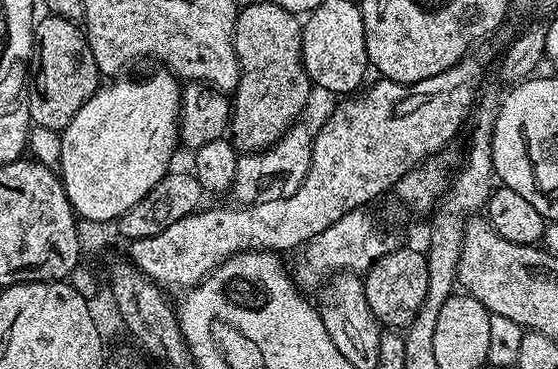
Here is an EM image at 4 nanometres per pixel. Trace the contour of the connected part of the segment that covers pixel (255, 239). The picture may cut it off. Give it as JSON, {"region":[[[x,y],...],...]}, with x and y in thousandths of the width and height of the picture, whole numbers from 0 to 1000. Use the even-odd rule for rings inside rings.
{"region":[[[844,144],[817,176],[796,187],[796,198],[781,198],[781,209],[767,209],[760,220],[704,225],[701,214],[679,211],[677,225],[665,222],[633,263],[615,266],[608,276],[613,282],[579,328],[577,347],[561,358],[563,390],[552,480],[545,480],[538,512],[530,512],[523,534],[502,545],[418,556],[419,561],[384,561],[378,572],[357,566],[315,599],[315,610],[301,610],[301,621],[294,621],[294,631],[280,631],[280,642],[238,650],[231,661],[231,710],[299,791],[332,794],[375,751],[403,702],[412,702],[432,680],[514,686],[525,669],[539,672],[559,642],[581,631],[588,610],[602,610],[609,588],[654,564],[663,556],[656,550],[681,537],[690,518],[694,526],[717,480],[724,480],[724,469],[792,415],[819,371],[821,352],[826,344],[830,352],[866,244],[864,211],[869,203],[869,165],[855,144]]]}

